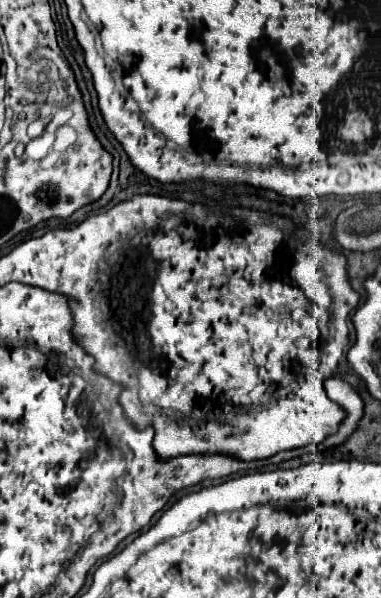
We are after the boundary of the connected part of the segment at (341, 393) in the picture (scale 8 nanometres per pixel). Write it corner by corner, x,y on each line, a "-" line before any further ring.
331,378
331,388
335,388
335,402
341,404
341,408
347,408
347,416
345,416
345,422
343,426
327,436
321,444
319,444
319,450
321,448
329,448
329,446
335,446
335,444
341,444
357,426
357,420
361,418
363,414
363,400
359,398
359,394
355,392
355,388
339,378

